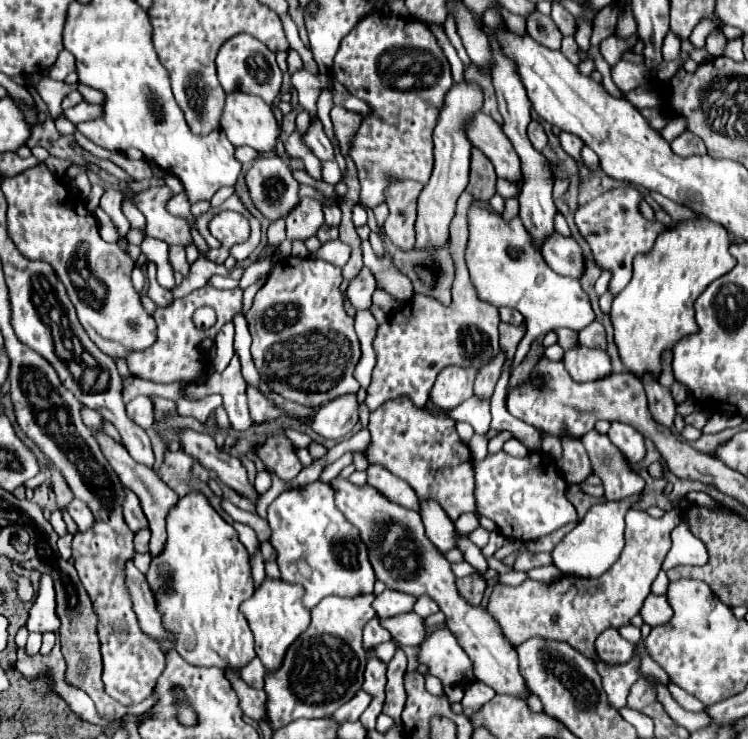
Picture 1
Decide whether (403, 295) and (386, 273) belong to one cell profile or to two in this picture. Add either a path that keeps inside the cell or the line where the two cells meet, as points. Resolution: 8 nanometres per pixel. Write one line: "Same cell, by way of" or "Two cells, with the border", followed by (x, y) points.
Same cell, by way of (396, 285)

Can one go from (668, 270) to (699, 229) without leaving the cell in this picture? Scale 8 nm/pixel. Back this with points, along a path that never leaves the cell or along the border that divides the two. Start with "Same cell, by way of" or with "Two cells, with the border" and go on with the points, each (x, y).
Same cell, by way of (695, 255)

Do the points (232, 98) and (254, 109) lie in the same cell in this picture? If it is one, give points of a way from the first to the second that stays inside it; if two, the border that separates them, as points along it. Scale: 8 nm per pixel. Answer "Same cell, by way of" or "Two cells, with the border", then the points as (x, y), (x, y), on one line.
Same cell, by way of (248, 116)

